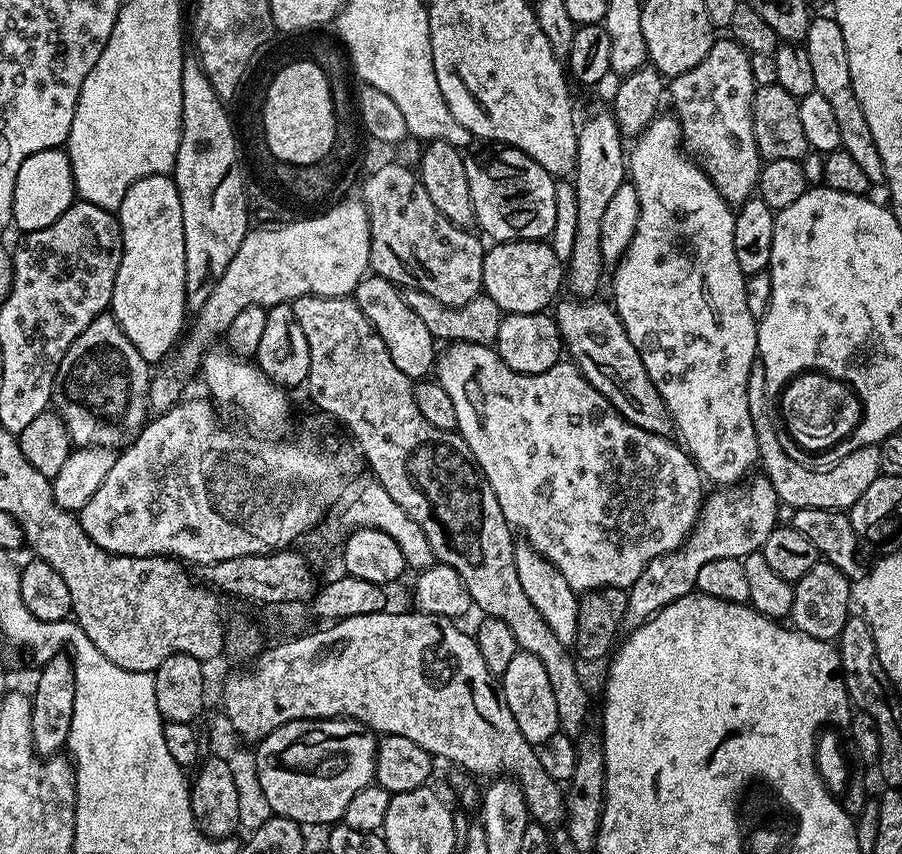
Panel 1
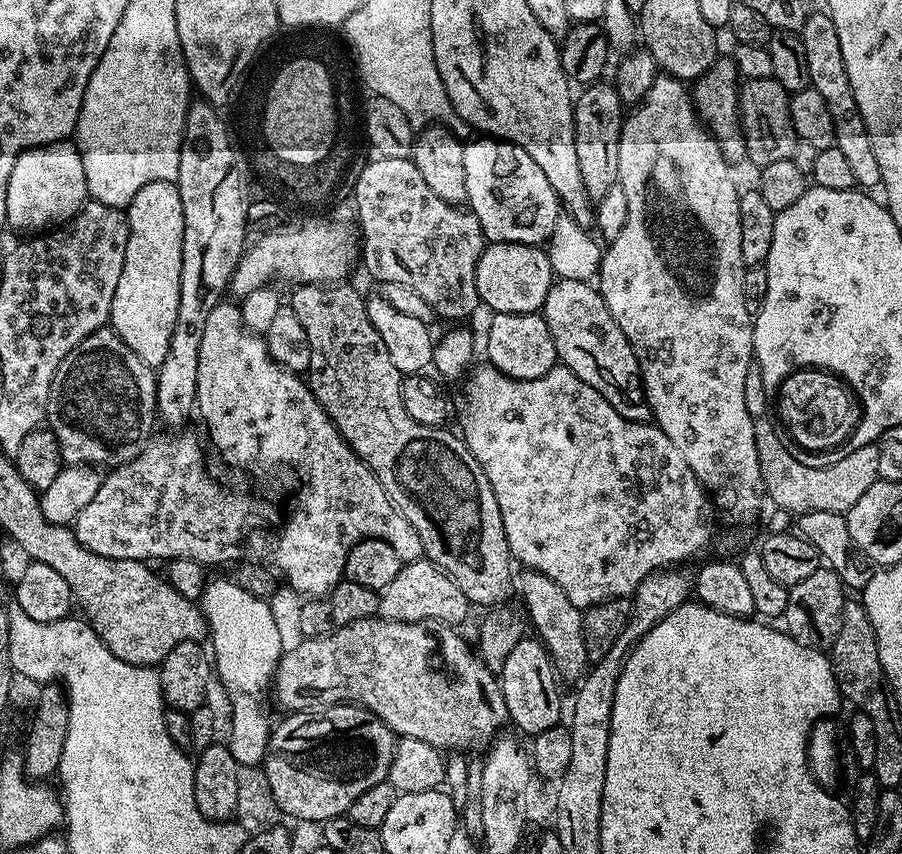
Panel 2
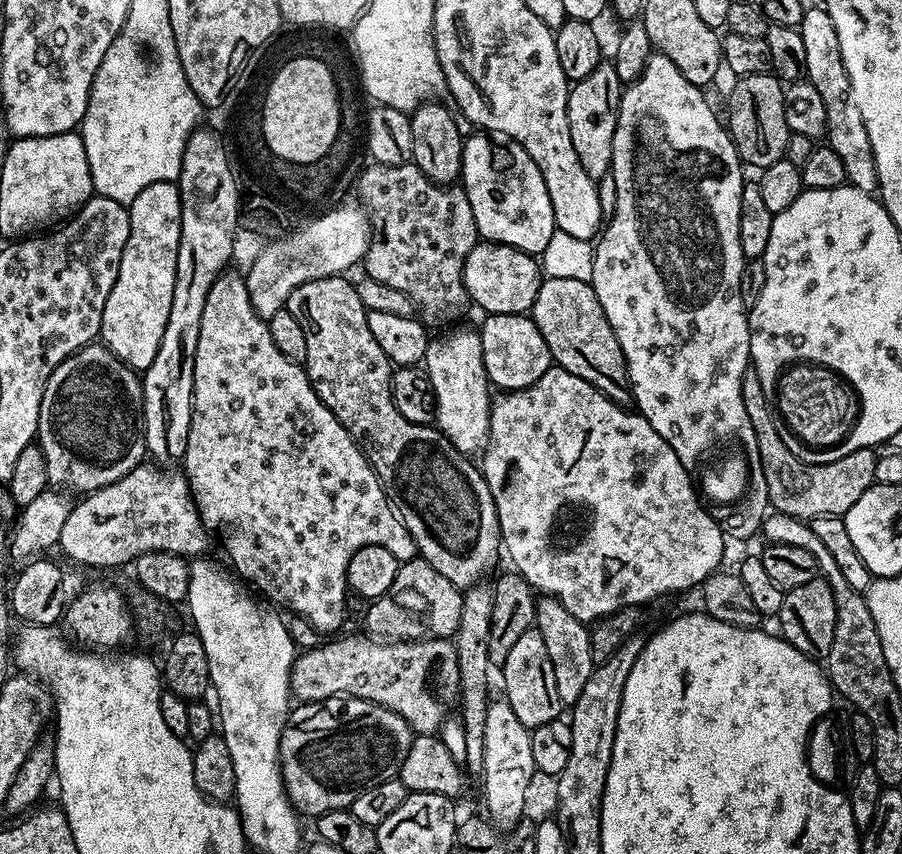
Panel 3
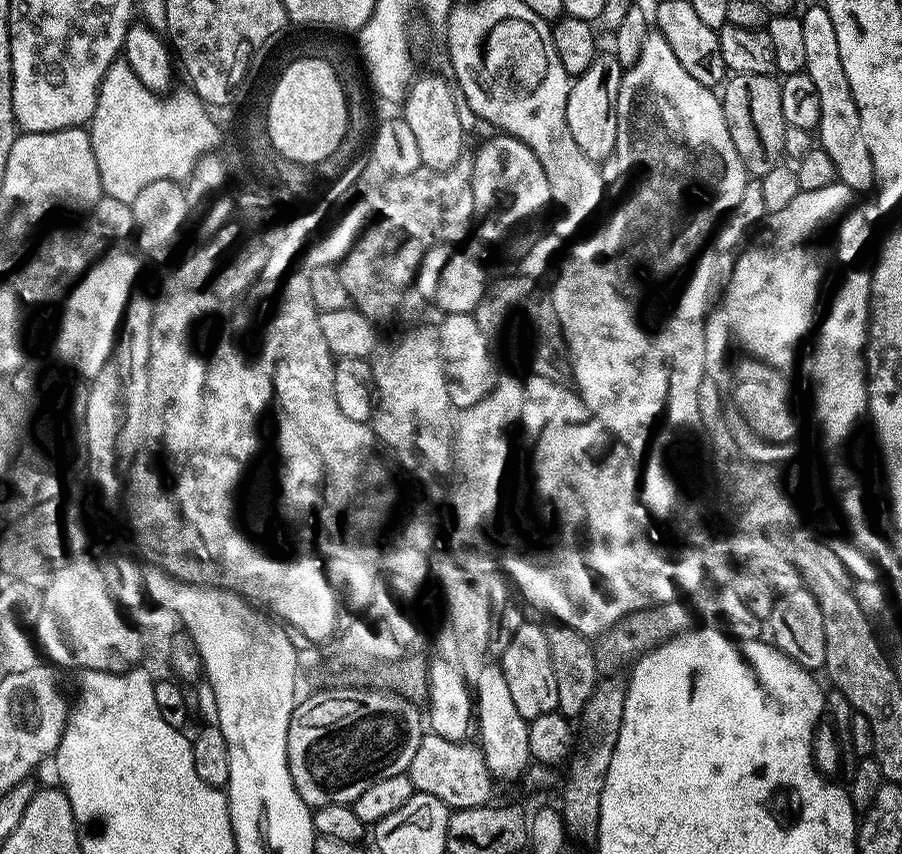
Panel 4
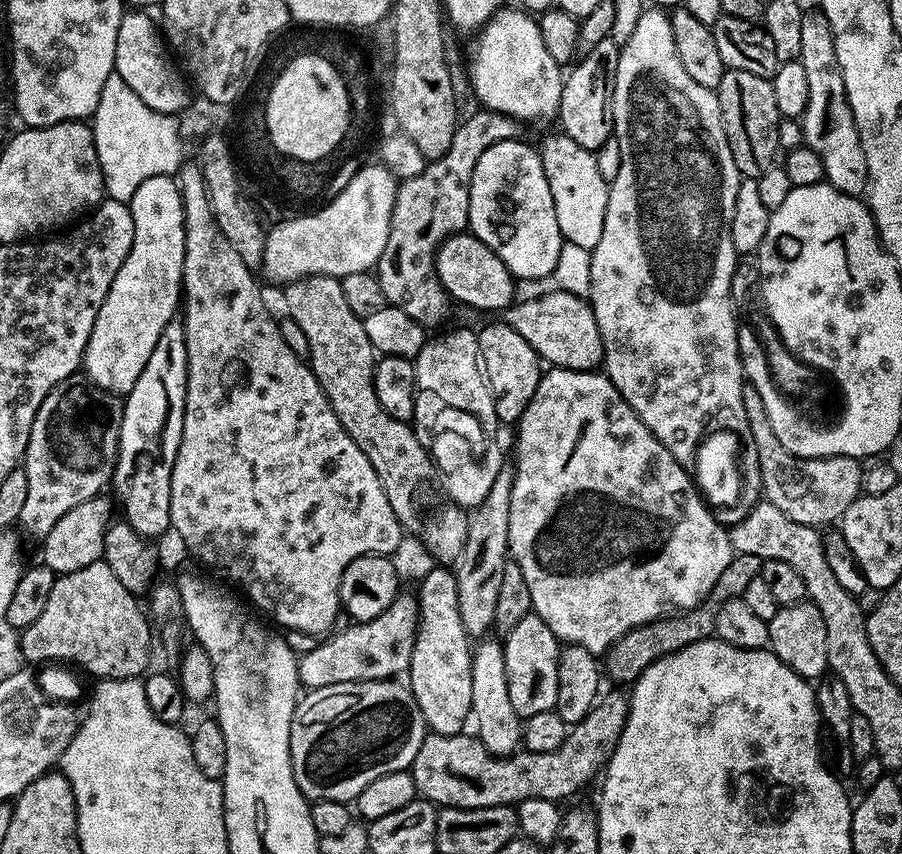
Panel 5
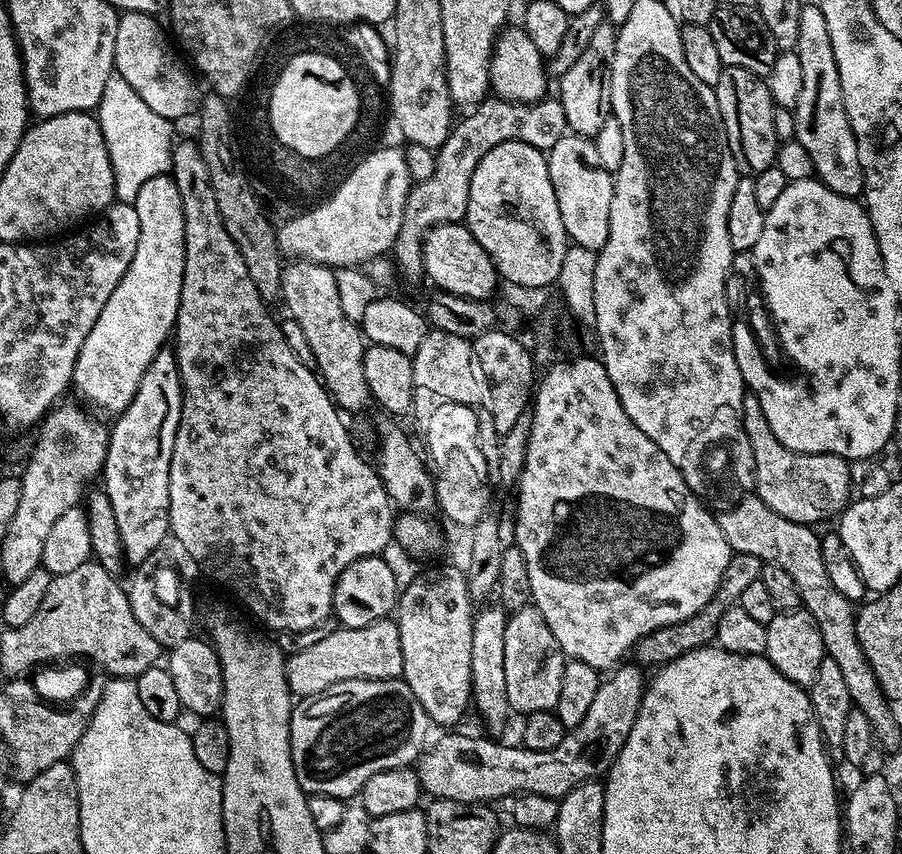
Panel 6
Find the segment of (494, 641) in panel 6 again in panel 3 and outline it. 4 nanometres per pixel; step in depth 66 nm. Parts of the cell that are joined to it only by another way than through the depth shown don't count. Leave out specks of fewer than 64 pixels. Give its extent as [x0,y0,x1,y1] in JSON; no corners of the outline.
[480,696,536,830]

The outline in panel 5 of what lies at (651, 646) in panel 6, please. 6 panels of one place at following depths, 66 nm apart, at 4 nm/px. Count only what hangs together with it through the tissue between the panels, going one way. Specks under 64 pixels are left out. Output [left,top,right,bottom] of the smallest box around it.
[602,553,762,685]

